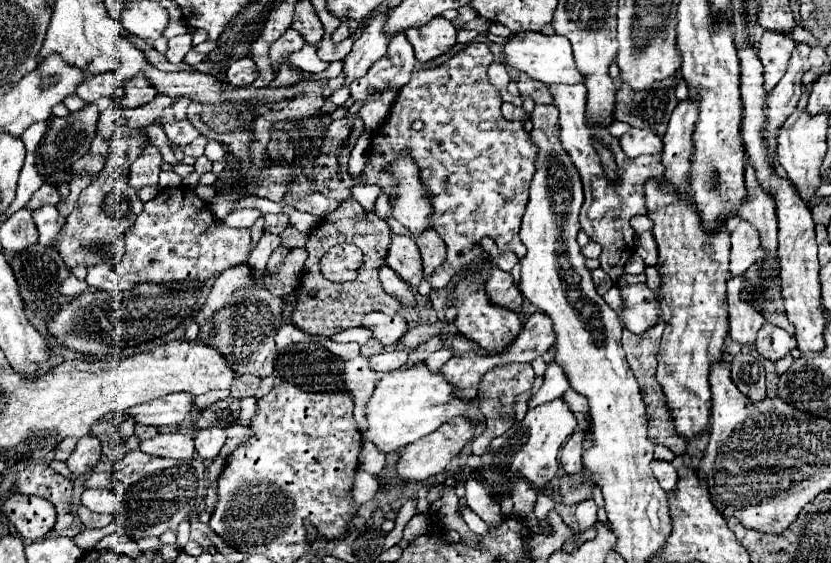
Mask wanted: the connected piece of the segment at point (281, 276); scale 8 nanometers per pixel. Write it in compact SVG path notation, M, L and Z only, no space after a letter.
M305 248L291 250L291 254L283 260L279 272L265 274L265 288L275 296L291 294L299 282L299 274L303 272L305 260L307 260Z

